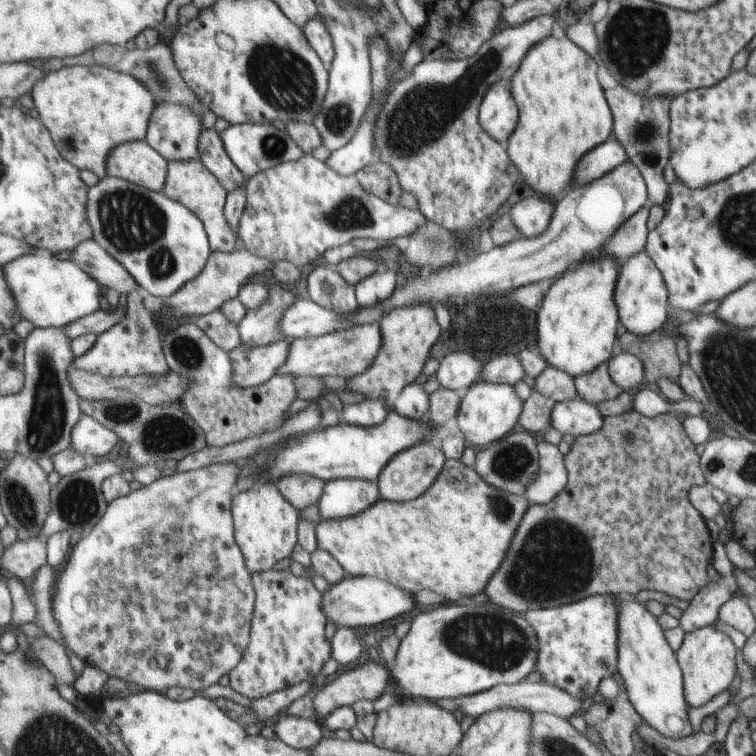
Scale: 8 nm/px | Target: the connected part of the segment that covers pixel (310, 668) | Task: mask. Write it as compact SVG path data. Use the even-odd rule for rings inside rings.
M290 570L254 573L255 605L249 632L249 643L240 662L229 672L229 685L246 698L257 699L271 692L303 682L314 682L323 664L331 657L331 641L326 642L324 628L327 620L321 608L322 593L312 583L312 574L295 576Z

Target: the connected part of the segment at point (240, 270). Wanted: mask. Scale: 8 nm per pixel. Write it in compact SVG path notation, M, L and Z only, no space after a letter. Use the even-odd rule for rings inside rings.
M244 247L238 248L238 250L234 250L231 253L218 251L210 253L209 259L200 274L194 280L182 285L182 288L177 293L174 293L164 301L168 303L170 310L172 310L173 315L171 316L177 319L183 316L189 316L190 318L196 316L197 318L219 310L221 304L224 304L227 300L236 299L238 291L254 274L271 270L273 264L274 262L263 259Z

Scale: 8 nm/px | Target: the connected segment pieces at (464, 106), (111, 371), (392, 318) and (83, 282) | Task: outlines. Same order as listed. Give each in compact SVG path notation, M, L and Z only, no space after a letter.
M546 16L533 18L524 24L504 29L497 34L494 33L493 37L482 44L474 56L465 59L421 61L413 66L411 74L404 76L402 80L398 80L389 90L389 95L381 108L381 115L377 116L373 126L373 149L377 154L376 162L390 165L390 168L398 177L401 190L410 192L410 194L416 196L418 208L428 221L443 226L446 230L457 233L458 235L468 234L470 230L476 230L476 228L482 226L484 222L490 222L490 216L494 216L494 214L498 212L498 208L508 200L512 192L512 187L516 184L516 180L518 180L519 170L514 166L514 163L511 162L507 153L507 147L495 141L485 130L482 130L481 124L479 123L479 108L488 89L493 84L498 84L500 81L510 82L512 76L514 76L514 73L518 70L520 61L527 55L529 48L537 45L542 38L546 38L550 33L550 24L548 24L548 18L546 18Z
M134 289L126 295L127 311L122 322L97 335L95 345L82 356L73 359L76 369L105 377L162 376L166 371L170 371L163 352L160 332L151 318L152 312L142 303L148 293L142 289Z
M411 305L391 310L380 320L381 347L374 357L372 364L360 374L347 380L345 388L350 392L364 394L366 399L378 399L391 407L400 393L416 382L431 357L432 346L442 334L437 323L434 308L429 305Z
M33 251L16 257L6 266L2 266L2 268L6 268L6 280L8 280L9 288L12 289L13 296L18 300L21 318L32 322L38 329L65 327L69 322L74 322L98 311L98 296L100 296L98 283L73 262L58 260L57 256Z

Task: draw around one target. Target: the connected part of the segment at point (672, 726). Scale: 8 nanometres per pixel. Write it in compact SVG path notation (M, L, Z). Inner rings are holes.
M616 596L619 606L617 670L624 680L630 704L642 721L666 738L686 738L695 734L688 719L689 704L683 693L683 674L657 618L645 604L636 602L634 596Z

